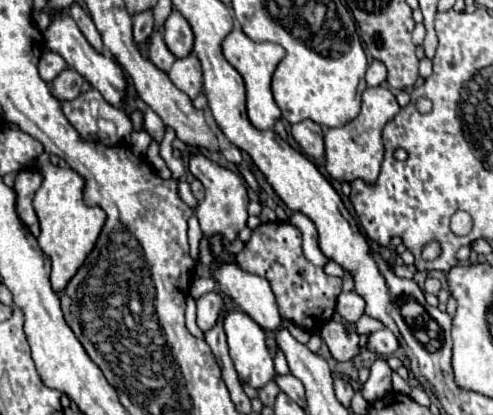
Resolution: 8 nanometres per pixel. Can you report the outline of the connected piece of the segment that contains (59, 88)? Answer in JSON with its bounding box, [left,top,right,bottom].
[51,68,85,100]

